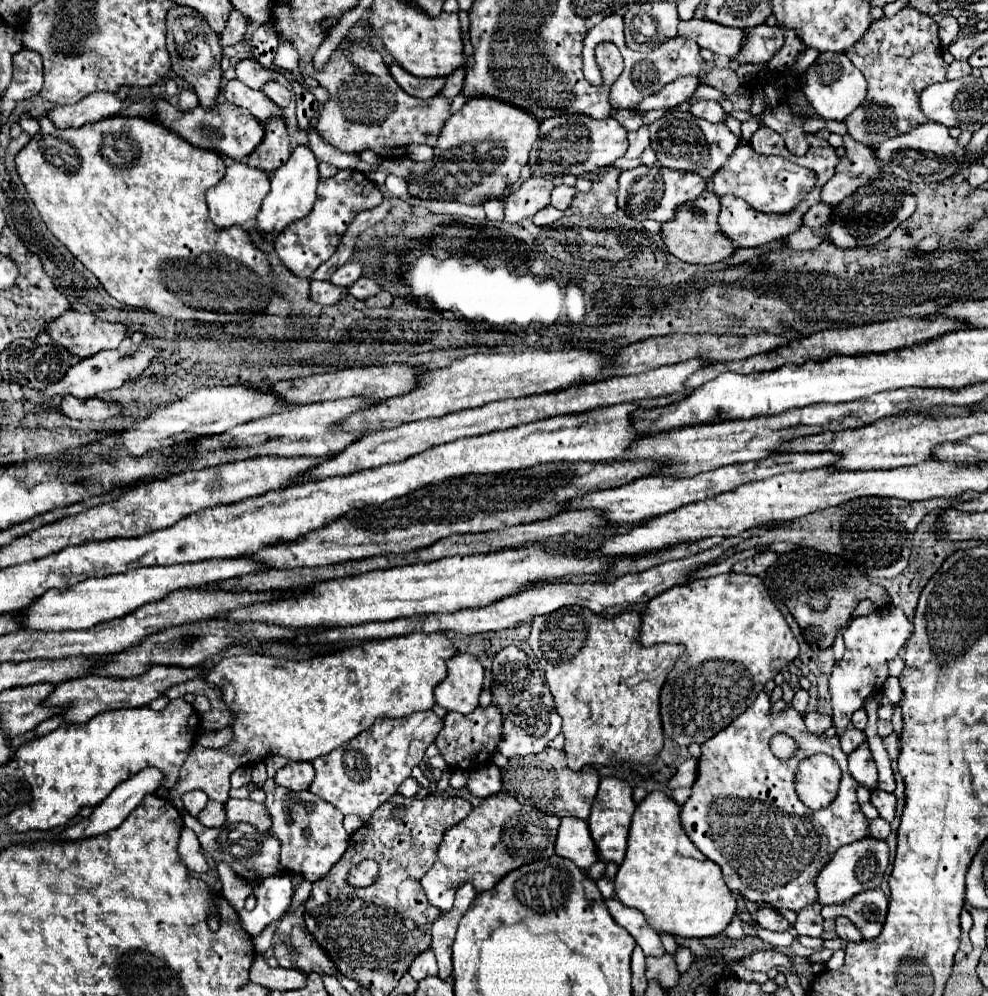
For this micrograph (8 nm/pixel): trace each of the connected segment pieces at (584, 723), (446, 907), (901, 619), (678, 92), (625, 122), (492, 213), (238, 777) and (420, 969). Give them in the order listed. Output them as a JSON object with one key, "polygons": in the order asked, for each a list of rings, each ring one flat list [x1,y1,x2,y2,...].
{"polygons":[[[579,606,561,608,531,624,529,644,545,670,555,710,563,718,563,750,571,770,581,770,587,764,623,764,625,760,649,764,663,748,659,692,671,666,683,654,683,646,645,648,639,642,639,628,641,616,637,612,605,620]],[[497,792,473,808,465,820,457,822,449,832,445,832,439,844,437,860,433,868,421,878,421,886,435,908,449,912,455,890,461,884,471,882,477,892,485,892,491,890,511,870,535,862,539,856,549,858,555,848,557,828,557,816,541,814,539,810,533,810,533,806,519,804,511,794]],[[883,606,869,616,859,616,849,622,849,626,843,630,845,654,841,660,835,662,833,674,829,678,835,728,845,728,851,722,853,712,863,708,865,698,877,692,877,684,881,686,885,684,885,680,889,678,889,670,887,670,889,660,893,660,899,654,901,646,907,642,911,634,913,634,913,624,907,620,905,612,897,606]],[[681,76,681,78,673,80,669,86,665,86,659,94,653,94,653,96,645,98,639,104,639,110,647,112,647,110,655,110,655,108,679,106,679,104,687,102,693,96,697,86,699,86,699,78,697,76]],[[613,110,613,118,621,122,625,130,637,130,641,126,641,112,637,110]],[[489,200,483,204,487,219,502,221,504,219,504,207,500,200]],[[241,766,231,774,231,784,233,788,241,788,241,786,249,786,251,784,251,766]],[[425,950,421,952,413,964,409,966,409,974,415,978,415,980,421,980,425,976,435,976,437,974,437,962,435,962,435,954,433,950]]]}

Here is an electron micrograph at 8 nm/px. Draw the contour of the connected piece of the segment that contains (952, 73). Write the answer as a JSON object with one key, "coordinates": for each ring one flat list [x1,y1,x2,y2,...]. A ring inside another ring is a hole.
{"coordinates":[[953,62,949,64,947,68,947,80,957,80,957,78,963,78,963,76,969,76,971,74,971,66,969,62]]}

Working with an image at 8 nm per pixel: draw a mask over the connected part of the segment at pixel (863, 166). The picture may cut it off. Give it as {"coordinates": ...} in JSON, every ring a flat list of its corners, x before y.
{"coordinates":[[849,134,843,138,843,142,847,154,841,158,835,176,821,190,821,202,829,206,837,206,857,188,873,182,879,176,879,162,869,146,855,142]]}

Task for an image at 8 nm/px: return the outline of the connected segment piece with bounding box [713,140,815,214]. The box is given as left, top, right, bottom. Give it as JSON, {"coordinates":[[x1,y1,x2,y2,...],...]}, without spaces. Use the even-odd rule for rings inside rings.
{"coordinates":[[741,142,731,154,727,164,713,176,713,192,719,196,735,194,741,196,749,206,761,212,785,214,791,212,797,202,801,202,807,192,815,186,815,174,799,164,793,164,781,156,765,156,751,150,749,142]]}

